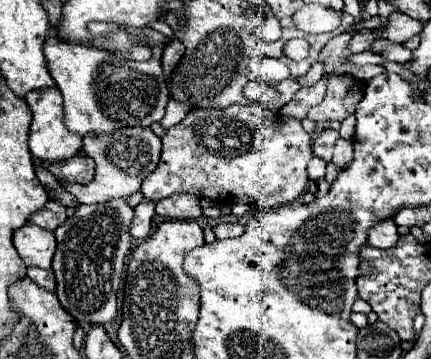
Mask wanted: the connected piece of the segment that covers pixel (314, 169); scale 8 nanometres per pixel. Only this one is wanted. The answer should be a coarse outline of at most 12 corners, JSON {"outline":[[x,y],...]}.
{"outline":[[318,157],[308,163],[310,179],[322,179],[326,173],[326,163]]}

